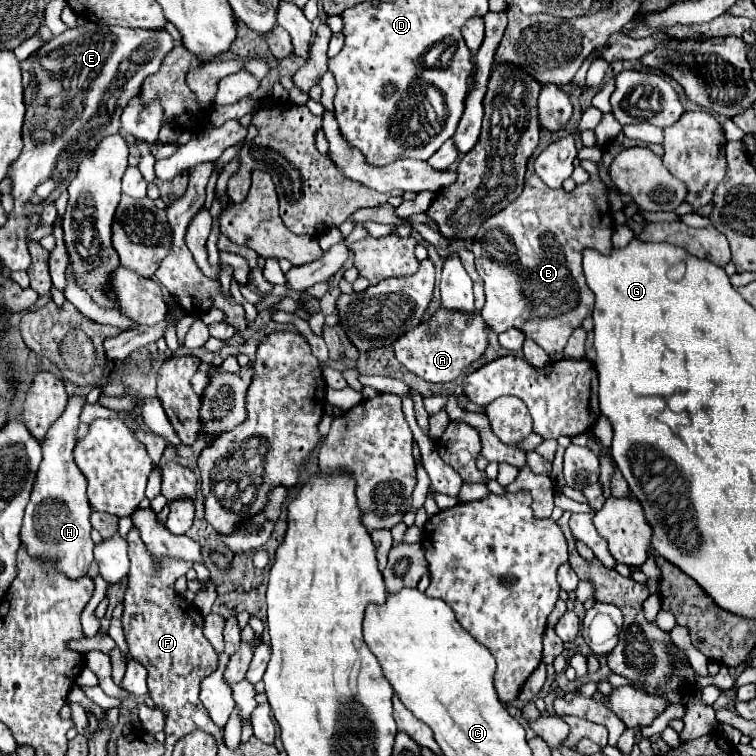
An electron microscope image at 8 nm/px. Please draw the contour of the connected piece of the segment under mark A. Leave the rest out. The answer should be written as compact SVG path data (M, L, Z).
M440 309L440 313L394 341L392 351L396 359L414 375L430 383L448 383L458 379L476 359L480 359L486 349L486 343L488 331L482 323L480 311L474 311L472 315L460 315L458 311Z

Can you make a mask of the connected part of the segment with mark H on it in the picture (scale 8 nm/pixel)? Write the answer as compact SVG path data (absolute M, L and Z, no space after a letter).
M82 397L68 399L64 415L50 427L42 443L42 465L34 483L30 503L26 507L24 525L20 539L24 541L28 553L40 559L58 561L58 571L76 579L88 573L94 555L94 541L90 539L90 503L86 497L86 477L74 463L74 445L76 429L80 425L80 409L84 405Z

